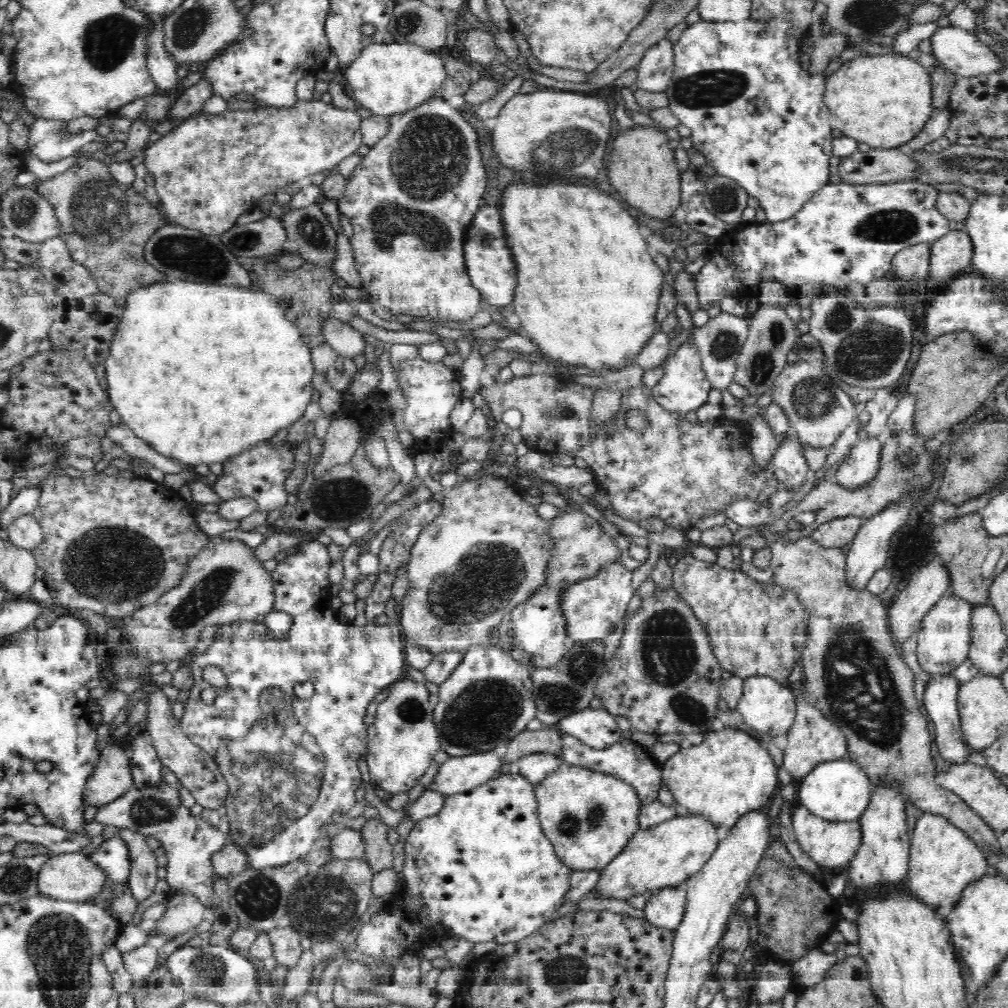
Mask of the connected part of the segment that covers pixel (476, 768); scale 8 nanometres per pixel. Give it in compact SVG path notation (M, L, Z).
M493 751L462 757L448 757L445 762L439 765L435 780L430 784L430 790L446 796L464 793L488 782L494 774L502 772L504 768L507 766L502 766L502 759L496 756Z

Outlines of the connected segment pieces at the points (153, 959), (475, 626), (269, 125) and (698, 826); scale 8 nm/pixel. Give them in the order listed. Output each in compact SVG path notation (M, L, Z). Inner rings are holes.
M145 944L122 954L125 969L132 975L132 988L144 986L150 973L159 966L158 949Z
M500 479L482 480L482 482L460 482L454 490L444 491L441 513L434 518L432 523L427 524L422 532L419 532L418 540L414 542L411 548L411 559L407 566L407 575L410 579L409 589L398 606L396 620L401 626L404 641L422 646L434 655L446 651L458 651L464 654L466 648L470 648L472 644L478 644L478 638L486 636L486 632L490 632L490 628L498 626L505 619L508 612L516 608L517 605L524 603L525 600L528 600L544 587L545 580L548 579L548 566L552 562L552 550L556 547L556 541L551 540L549 534L547 534L547 528L551 520L542 519L536 514L536 507L526 504L522 500L522 496L518 496L512 486L506 486L504 482L500 482Z
M297 100L297 103L293 107L283 108L282 110L276 109L276 107L254 107L253 111L241 110L231 111L228 109L219 115L208 114L200 112L189 119L184 119L182 124L172 128L168 134L160 137L159 140L152 143L143 156L139 158L139 161L146 167L147 173L152 174L154 178L154 188L156 194L160 197L160 204L162 209L166 212L166 219L170 220L170 223L179 225L184 228L193 229L203 234L208 235L222 235L229 232L236 226L236 221L239 216L248 212L253 207L257 206L260 198L267 194L275 194L279 191L283 191L286 184L290 182L296 182L301 178L306 178L310 174L316 174L317 172L323 172L324 170L330 170L333 166L337 166L340 160L344 160L347 156L357 152L358 148L363 144L363 134L361 131L361 121L363 119L356 112L356 110L344 110L337 108L330 104L320 101L302 101Z
M680 813L671 820L638 830L622 852L600 869L598 884L594 887L600 892L600 898L626 900L630 896L642 894L644 890L683 886L685 881L700 872L706 861L710 860L719 842L714 824L707 822L702 816Z

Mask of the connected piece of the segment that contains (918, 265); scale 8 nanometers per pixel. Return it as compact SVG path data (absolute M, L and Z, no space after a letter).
M916 244L900 251L894 256L892 270L904 285L907 282L920 282L929 276L930 244Z

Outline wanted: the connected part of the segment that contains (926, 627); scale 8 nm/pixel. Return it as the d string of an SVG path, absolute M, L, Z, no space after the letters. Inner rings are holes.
M947 594L942 596L934 604L934 608L931 608L922 618L919 631L916 634L916 652L920 666L930 676L936 674L950 675L958 668L958 665L969 658L972 608L973 606L969 602L952 594Z

